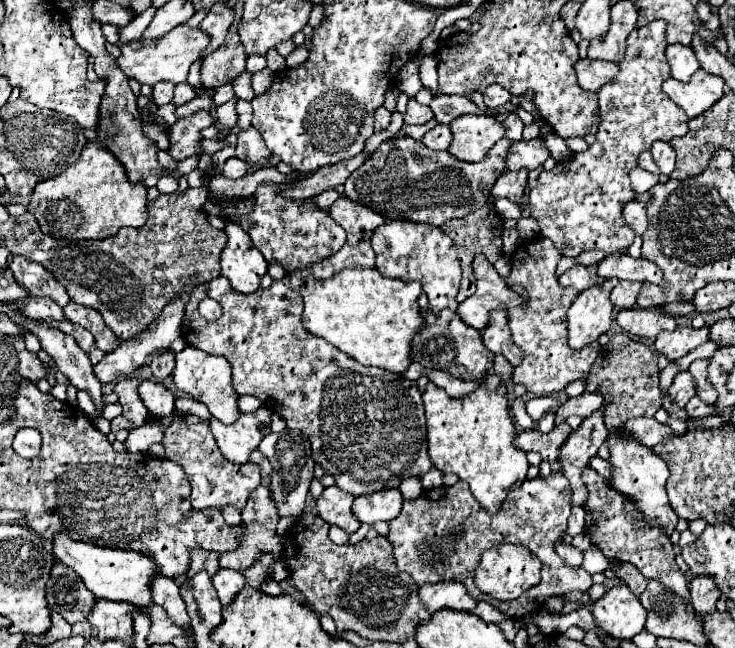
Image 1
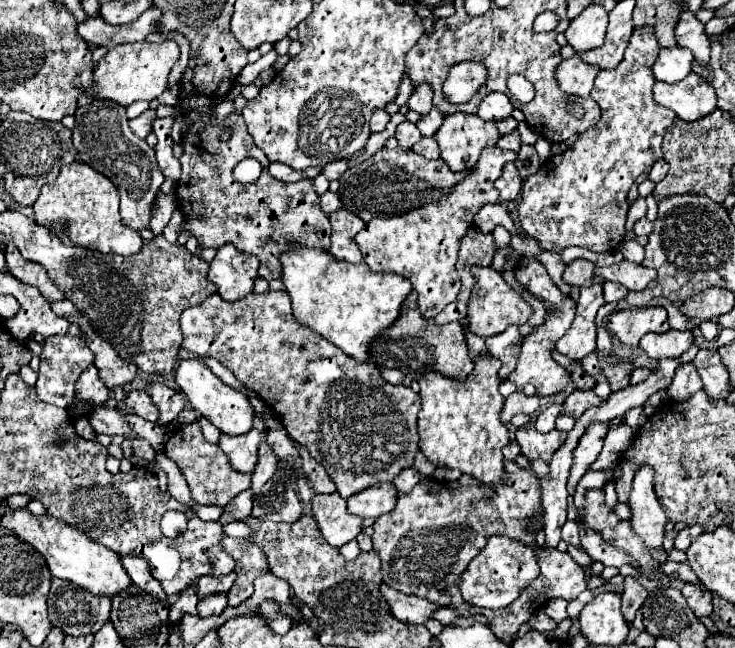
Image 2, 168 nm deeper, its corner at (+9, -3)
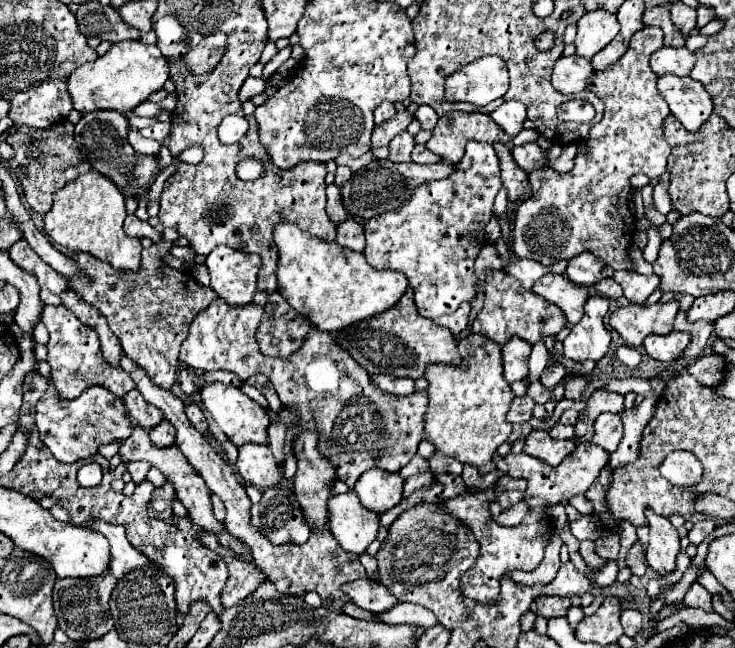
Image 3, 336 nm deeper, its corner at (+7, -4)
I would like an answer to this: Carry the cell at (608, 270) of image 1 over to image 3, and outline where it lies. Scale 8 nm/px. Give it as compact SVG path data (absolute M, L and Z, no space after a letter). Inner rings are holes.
M606 267L606 277L618 281L624 289L624 297L632 303L644 303L660 285L660 279L656 275L640 275L636 271L614 271L610 267Z

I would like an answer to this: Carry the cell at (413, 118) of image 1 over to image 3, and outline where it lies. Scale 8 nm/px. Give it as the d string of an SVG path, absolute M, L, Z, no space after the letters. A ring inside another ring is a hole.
M404 131L404 133L400 133L398 137L394 137L390 141L388 159L392 163L408 163L412 149L414 149L414 137L408 131Z

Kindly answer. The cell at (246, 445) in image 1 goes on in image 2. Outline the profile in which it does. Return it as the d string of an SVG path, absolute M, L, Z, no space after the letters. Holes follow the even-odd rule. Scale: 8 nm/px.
M252 428L246 434L240 434L240 436L220 434L218 446L228 456L230 466L234 470L252 472L252 468L256 466L256 452L258 452L258 446L262 444L264 436L266 434L260 432L260 430L256 430L256 428Z

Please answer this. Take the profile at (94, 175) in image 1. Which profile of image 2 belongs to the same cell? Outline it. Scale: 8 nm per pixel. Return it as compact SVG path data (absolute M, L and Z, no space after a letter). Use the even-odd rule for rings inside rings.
M72 162L64 166L52 184L46 184L34 202L34 220L46 226L68 246L86 246L90 250L132 256L142 248L142 238L136 230L126 228L118 212L116 186L92 166Z

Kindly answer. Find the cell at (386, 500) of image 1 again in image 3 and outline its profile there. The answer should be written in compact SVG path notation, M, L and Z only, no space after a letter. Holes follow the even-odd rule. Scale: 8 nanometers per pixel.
M368 469L358 479L354 491L360 497L362 505L374 513L384 513L400 503L404 479L398 473L384 469Z

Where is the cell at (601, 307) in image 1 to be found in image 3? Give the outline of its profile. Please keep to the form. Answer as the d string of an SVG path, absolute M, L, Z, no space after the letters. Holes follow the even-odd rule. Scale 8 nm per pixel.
M590 297L586 303L586 313L578 325L572 327L570 335L564 339L564 357L584 363L584 361L600 361L610 347L612 335L604 327L604 315L608 311L608 299Z

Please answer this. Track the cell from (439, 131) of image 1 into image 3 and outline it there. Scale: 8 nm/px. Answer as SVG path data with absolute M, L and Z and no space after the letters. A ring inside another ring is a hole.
M416 145L414 151L412 151L412 161L414 161L414 163L422 163L422 165L426 165L426 163L440 163L442 159L440 159L438 155L430 153L424 145Z

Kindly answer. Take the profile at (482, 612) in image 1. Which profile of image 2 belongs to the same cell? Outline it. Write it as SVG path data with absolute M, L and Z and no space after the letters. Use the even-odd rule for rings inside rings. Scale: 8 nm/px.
M446 606L446 608L440 608L438 612L434 612L434 618L440 620L442 624L452 624L456 618L458 618L458 610L452 608L452 606Z

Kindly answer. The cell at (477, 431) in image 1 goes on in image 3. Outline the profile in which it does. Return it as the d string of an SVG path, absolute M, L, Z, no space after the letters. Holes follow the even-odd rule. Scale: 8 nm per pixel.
M462 333L456 345L458 351L464 353L460 365L434 363L424 373L430 399L424 435L444 455L490 473L494 469L492 455L496 453L496 447L510 439L512 425L506 421L506 413L516 395L502 377L502 353L498 343L482 333Z

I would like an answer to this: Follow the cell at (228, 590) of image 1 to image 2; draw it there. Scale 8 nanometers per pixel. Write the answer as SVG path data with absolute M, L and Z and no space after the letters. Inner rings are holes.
M208 594L204 596L200 602L198 602L198 614L204 618L204 616L218 616L222 614L222 610L228 606L226 602L226 594Z

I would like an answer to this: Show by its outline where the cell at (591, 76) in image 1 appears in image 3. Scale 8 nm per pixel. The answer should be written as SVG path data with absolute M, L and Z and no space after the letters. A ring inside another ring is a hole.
M562 55L554 65L552 85L558 93L576 95L586 89L586 83L592 73L594 69L588 59L578 57L578 55L570 55L570 57Z

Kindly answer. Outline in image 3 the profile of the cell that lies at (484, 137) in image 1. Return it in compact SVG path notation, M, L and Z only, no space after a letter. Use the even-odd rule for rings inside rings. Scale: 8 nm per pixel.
M450 111L438 119L432 137L426 141L426 149L440 155L446 163L458 163L462 159L468 141L496 143L502 129L484 113Z

